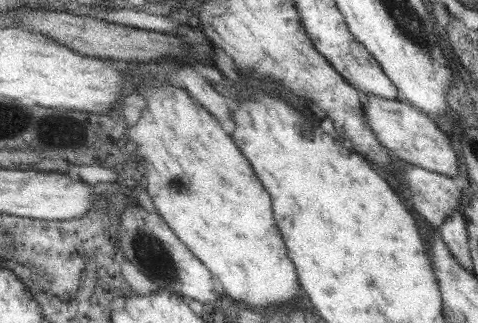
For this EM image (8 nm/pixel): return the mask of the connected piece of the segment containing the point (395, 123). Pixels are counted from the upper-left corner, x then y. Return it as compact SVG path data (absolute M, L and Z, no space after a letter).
M373 95L369 96L367 103L364 104L364 113L367 124L375 133L376 138L401 160L451 178L458 175L459 162L455 148L451 144L449 134L439 121L428 117L405 100L387 100Z

